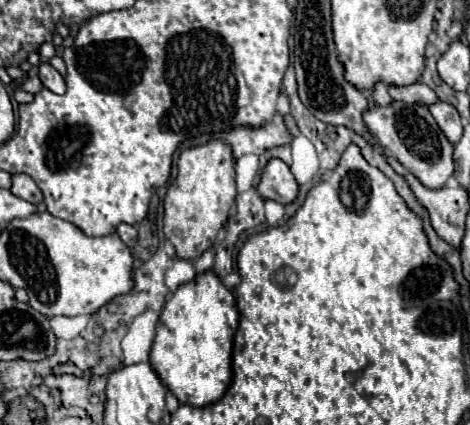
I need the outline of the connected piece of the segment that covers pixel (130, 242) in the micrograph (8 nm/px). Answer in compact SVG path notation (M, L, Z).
M121 224L121 226L117 228L117 234L119 234L119 238L121 238L129 248L135 246L135 242L137 242L137 228L135 228L135 226L131 226L131 224Z

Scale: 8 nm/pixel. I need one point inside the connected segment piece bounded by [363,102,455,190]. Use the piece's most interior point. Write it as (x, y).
(408, 131)

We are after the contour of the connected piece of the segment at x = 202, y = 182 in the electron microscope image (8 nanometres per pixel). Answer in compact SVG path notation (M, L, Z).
M209 142L205 146L181 152L177 166L179 174L169 186L163 200L163 232L165 238L173 244L177 258L197 262L201 254L215 244L223 222L233 208L237 196L235 160L231 156L231 150L223 142Z

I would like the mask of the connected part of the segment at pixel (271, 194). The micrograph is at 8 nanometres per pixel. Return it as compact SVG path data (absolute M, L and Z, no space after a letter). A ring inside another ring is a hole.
M269 160L269 164L265 166L263 174L261 174L261 182L257 186L257 192L263 200L273 200L279 204L291 204L297 194L299 194L299 186L289 170L289 166L283 160Z

